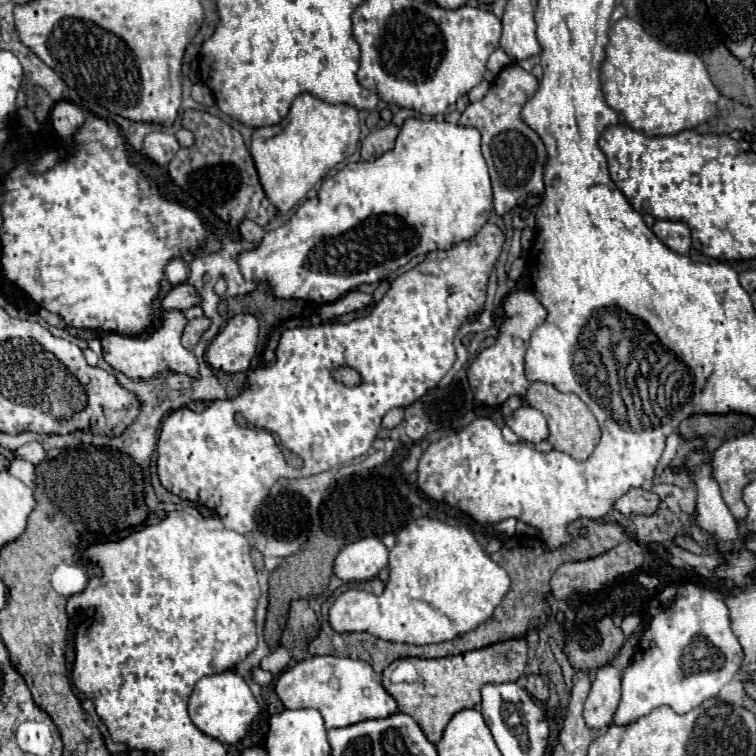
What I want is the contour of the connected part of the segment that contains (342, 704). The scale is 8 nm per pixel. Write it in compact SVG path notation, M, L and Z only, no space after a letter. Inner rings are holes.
M311 656L303 662L297 662L293 668L285 670L275 682L275 694L283 702L285 708L315 708L321 712L325 720L325 728L341 728L351 726L369 718L385 718L397 712L397 702L387 694L381 686L375 670L363 660L351 660L343 656Z

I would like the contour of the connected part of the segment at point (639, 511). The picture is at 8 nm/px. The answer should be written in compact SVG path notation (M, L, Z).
M631 488L623 498L615 502L615 508L623 516L649 516L659 508L659 496L651 490L641 490L641 488Z

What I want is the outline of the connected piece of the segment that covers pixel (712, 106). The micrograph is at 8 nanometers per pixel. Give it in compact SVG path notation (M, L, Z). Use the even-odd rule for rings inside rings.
M627 16L609 26L609 44L601 64L601 88L605 102L625 124L647 136L677 134L717 114L719 92L711 84L703 60L693 51L673 50L661 44L637 20Z

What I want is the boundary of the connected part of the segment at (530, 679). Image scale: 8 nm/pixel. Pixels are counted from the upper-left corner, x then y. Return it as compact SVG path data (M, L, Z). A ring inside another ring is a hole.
M527 676L525 688L527 688L527 692L529 692L535 700L539 700L539 702L545 702L545 700L549 698L549 688L545 686L545 682L543 682L539 676Z

